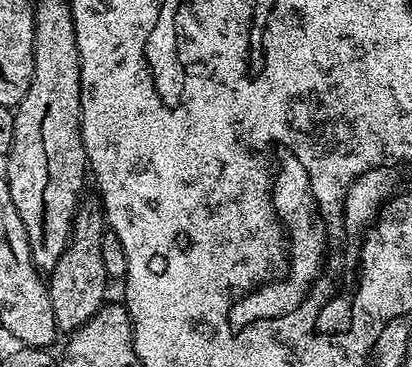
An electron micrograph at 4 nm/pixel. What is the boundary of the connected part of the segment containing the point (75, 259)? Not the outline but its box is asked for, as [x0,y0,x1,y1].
[48,204,108,335]

